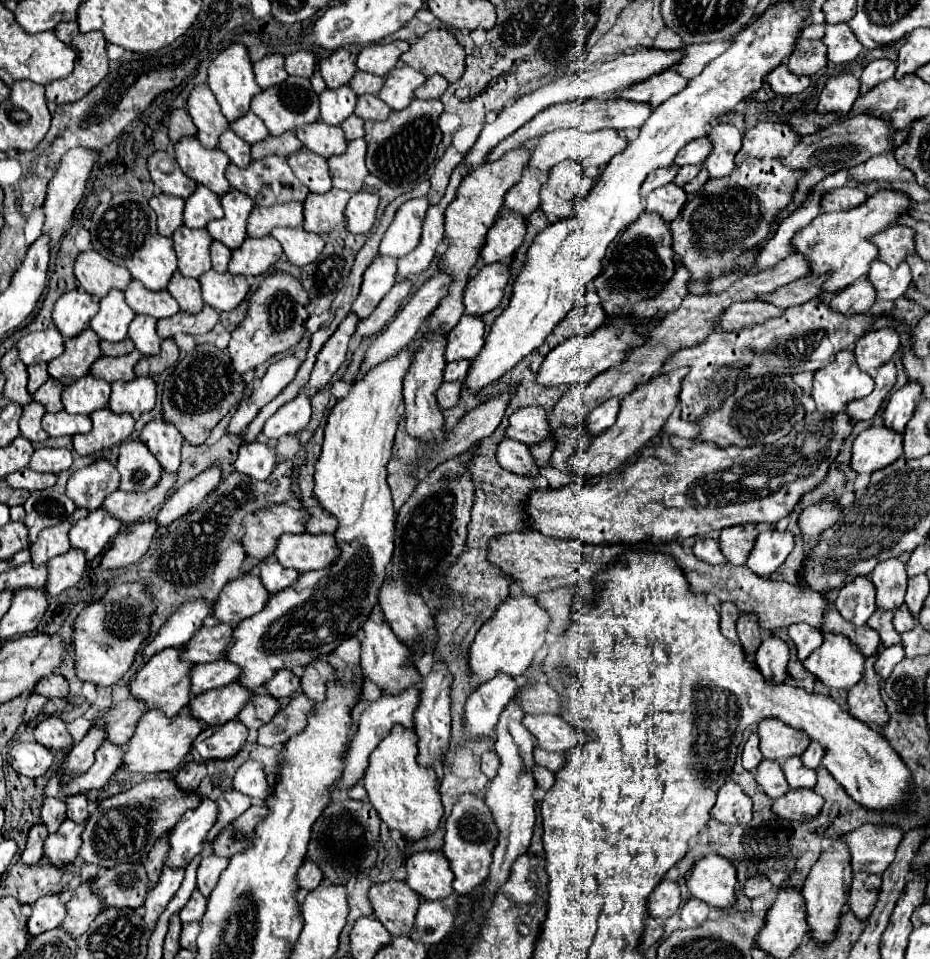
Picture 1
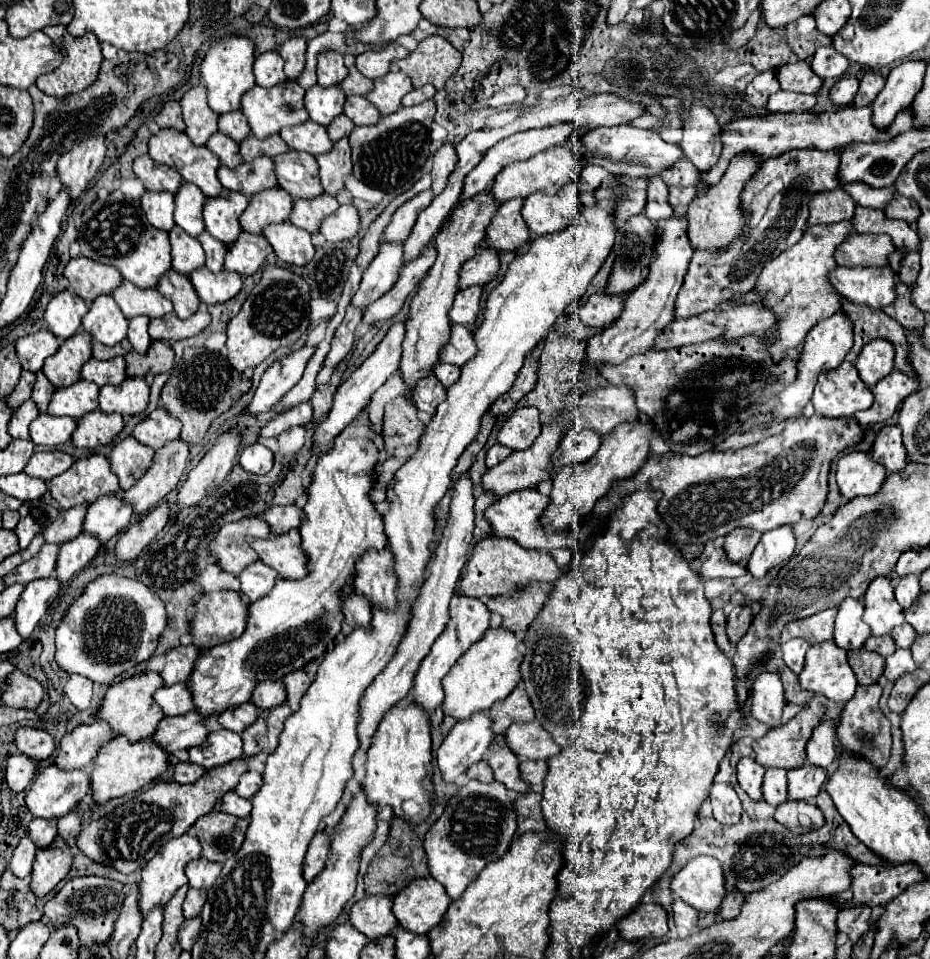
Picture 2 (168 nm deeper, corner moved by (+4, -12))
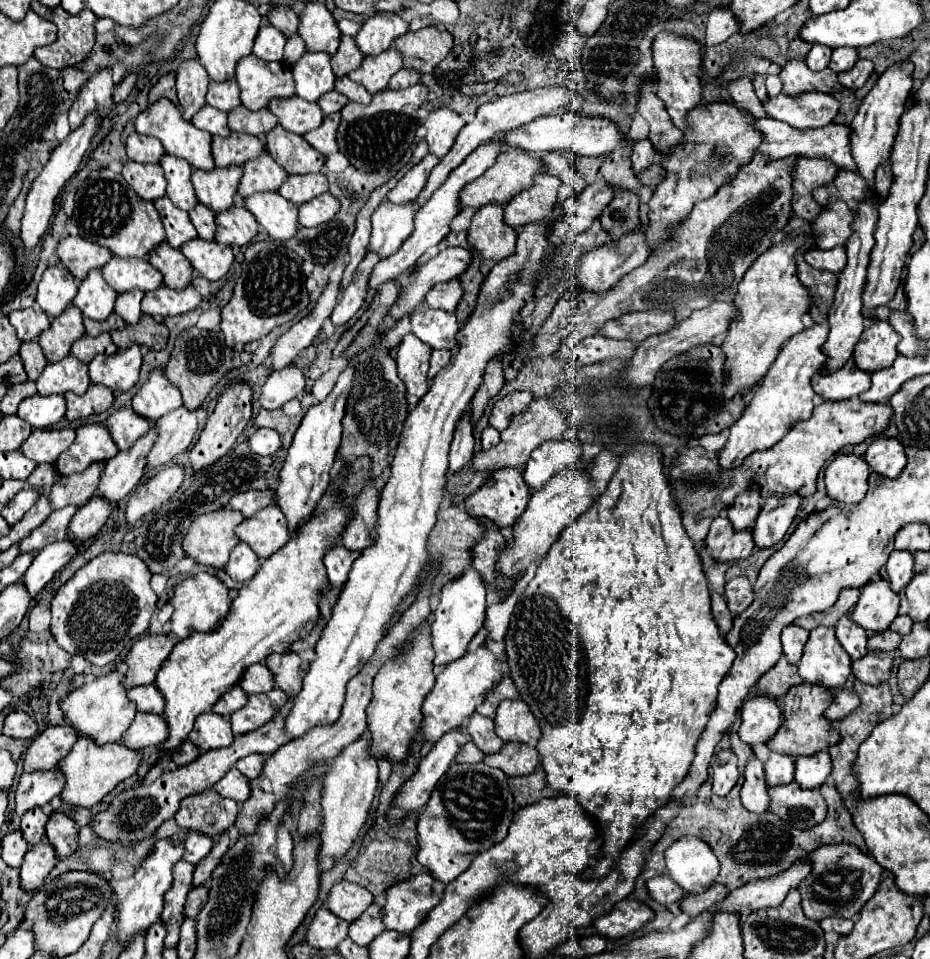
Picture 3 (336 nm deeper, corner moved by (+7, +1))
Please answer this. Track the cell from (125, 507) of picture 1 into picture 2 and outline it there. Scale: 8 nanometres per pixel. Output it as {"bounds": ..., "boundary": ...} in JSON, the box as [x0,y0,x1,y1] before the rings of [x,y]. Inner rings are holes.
{"bounds":[123,439,189,517],"boundary":[[[181,439],[167,443],[165,447],[155,451],[155,459],[151,469],[143,479],[137,481],[135,487],[123,493],[123,501],[133,507],[137,517],[147,515],[155,509],[169,491],[173,491],[187,467],[189,445]]]}

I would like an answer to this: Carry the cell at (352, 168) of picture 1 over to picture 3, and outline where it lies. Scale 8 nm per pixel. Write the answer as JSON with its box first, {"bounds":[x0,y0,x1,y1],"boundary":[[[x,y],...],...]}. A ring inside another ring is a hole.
{"bounds":[304,112,340,156],"boundary":[[[334,112],[332,116],[324,118],[320,128],[316,128],[312,132],[306,132],[304,140],[308,144],[312,144],[316,150],[320,150],[324,156],[328,156],[332,152],[338,152],[338,146],[336,146],[336,128],[338,128],[338,124],[340,124],[340,114]]]}

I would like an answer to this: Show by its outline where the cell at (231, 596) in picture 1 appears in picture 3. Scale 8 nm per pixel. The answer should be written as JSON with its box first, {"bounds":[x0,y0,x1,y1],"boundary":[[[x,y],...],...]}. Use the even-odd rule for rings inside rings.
{"bounds":[168,572,230,640],"boundary":[[[198,572],[184,580],[178,580],[168,596],[170,596],[168,604],[174,606],[174,614],[170,618],[172,632],[178,640],[184,640],[196,632],[212,632],[214,628],[220,626],[220,622],[230,610],[228,588],[214,574],[208,572]]]}

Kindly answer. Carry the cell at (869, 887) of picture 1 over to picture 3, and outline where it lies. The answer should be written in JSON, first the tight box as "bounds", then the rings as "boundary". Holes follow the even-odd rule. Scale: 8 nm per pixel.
{"bounds":[820,918,854,936],"boundary":[[[826,918],[826,920],[820,922],[820,926],[822,926],[824,932],[838,932],[838,934],[844,936],[844,934],[852,932],[854,922],[852,920],[844,920],[844,918]]]}

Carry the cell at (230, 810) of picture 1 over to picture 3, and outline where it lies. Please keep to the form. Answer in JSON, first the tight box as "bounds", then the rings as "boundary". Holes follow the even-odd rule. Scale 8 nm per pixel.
{"bounds":[214,766,250,802],"boundary":[[[236,766],[230,768],[228,774],[214,784],[214,788],[216,788],[218,794],[222,794],[222,796],[226,796],[226,798],[232,798],[232,800],[236,800],[236,802],[244,802],[244,800],[248,800],[248,796],[250,796],[248,778],[242,776],[242,772],[240,772]]]}

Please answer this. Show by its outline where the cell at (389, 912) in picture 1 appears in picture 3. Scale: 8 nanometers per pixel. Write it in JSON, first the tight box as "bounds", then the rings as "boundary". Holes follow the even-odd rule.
{"bounds":[324,880,374,922],"boundary":[[[340,880],[332,886],[328,898],[324,900],[324,906],[330,912],[334,912],[338,918],[342,918],[346,922],[352,922],[372,902],[374,902],[374,896],[366,888],[358,888],[358,884],[352,884],[348,880]]]}

